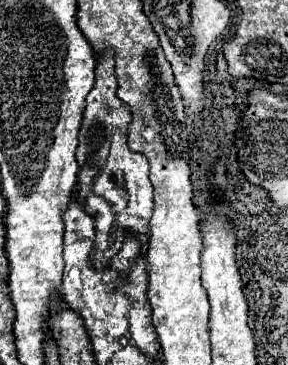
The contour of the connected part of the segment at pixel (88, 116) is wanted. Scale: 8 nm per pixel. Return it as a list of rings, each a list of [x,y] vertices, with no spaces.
[[[111,51],[97,59],[95,85],[87,95],[87,107],[83,113],[83,123],[79,131],[77,163],[79,163],[79,191],[77,195],[85,199],[87,213],[95,215],[97,239],[91,252],[91,263],[95,266],[95,249],[103,253],[109,262],[121,249],[123,231],[133,231],[137,235],[149,237],[147,223],[151,219],[153,191],[149,183],[149,167],[143,155],[133,153],[127,145],[127,127],[131,123],[129,107],[117,97],[113,89],[113,59]]]

